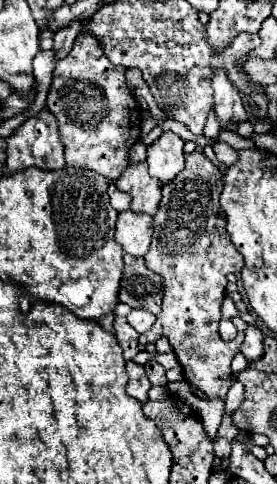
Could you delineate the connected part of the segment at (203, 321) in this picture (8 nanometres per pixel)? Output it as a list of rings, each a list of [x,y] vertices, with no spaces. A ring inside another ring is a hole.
[[[194,150],[186,154],[186,166],[184,170],[168,182],[168,186],[162,186],[162,202],[158,212],[154,214],[154,234],[152,234],[152,246],[148,254],[144,256],[146,266],[154,270],[156,274],[162,276],[164,280],[164,298],[162,298],[162,312],[156,316],[156,322],[150,332],[140,334],[140,350],[148,342],[156,342],[160,336],[166,336],[174,354],[178,356],[178,362],[184,368],[184,378],[192,382],[196,388],[204,390],[208,398],[224,398],[230,384],[232,384],[232,372],[230,372],[230,362],[234,354],[240,350],[240,344],[244,342],[244,330],[246,322],[240,316],[234,316],[232,322],[238,328],[238,334],[232,342],[224,342],[218,324],[222,320],[220,306],[224,300],[226,292],[226,276],[228,274],[238,274],[244,268],[244,256],[234,248],[232,240],[228,238],[226,232],[226,218],[220,206],[220,194],[224,190],[222,182],[222,172],[204,156],[202,150]]]

